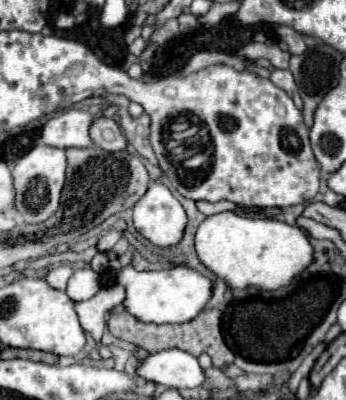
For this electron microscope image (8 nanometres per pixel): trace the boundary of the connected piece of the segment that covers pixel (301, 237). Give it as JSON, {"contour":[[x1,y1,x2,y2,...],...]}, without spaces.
{"contour":[[220,212,208,216,196,232,196,254,200,262,232,290,250,286,258,290,278,290,314,262,314,246,302,228,242,212]]}

